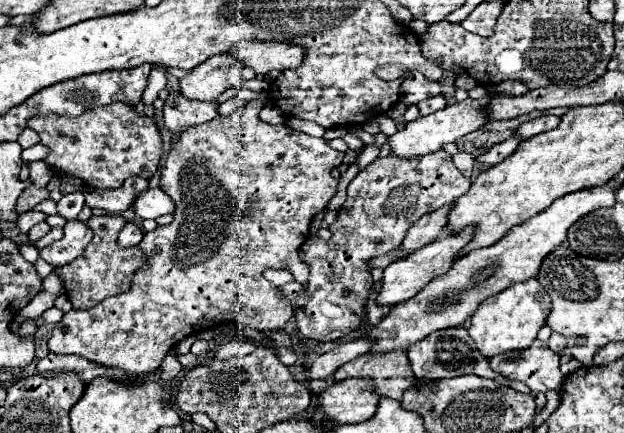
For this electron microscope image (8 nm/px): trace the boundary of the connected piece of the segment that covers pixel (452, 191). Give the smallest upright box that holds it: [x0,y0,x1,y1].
[294,151,470,341]

